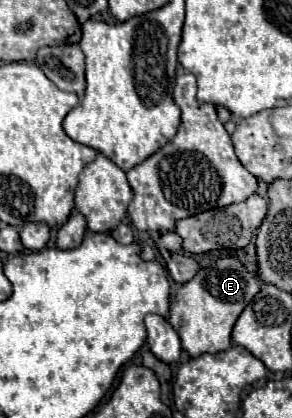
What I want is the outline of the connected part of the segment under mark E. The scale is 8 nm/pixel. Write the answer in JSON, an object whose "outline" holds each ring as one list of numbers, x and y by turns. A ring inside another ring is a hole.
{"outline":[[227,256,215,260,211,266,201,268,193,280,185,282,169,310,169,320,179,328,183,350,189,352,189,356,199,356,205,352,223,352,231,346,231,330,243,312,243,308,253,300,253,296,259,292,261,282,259,276,253,274,239,258]]}

